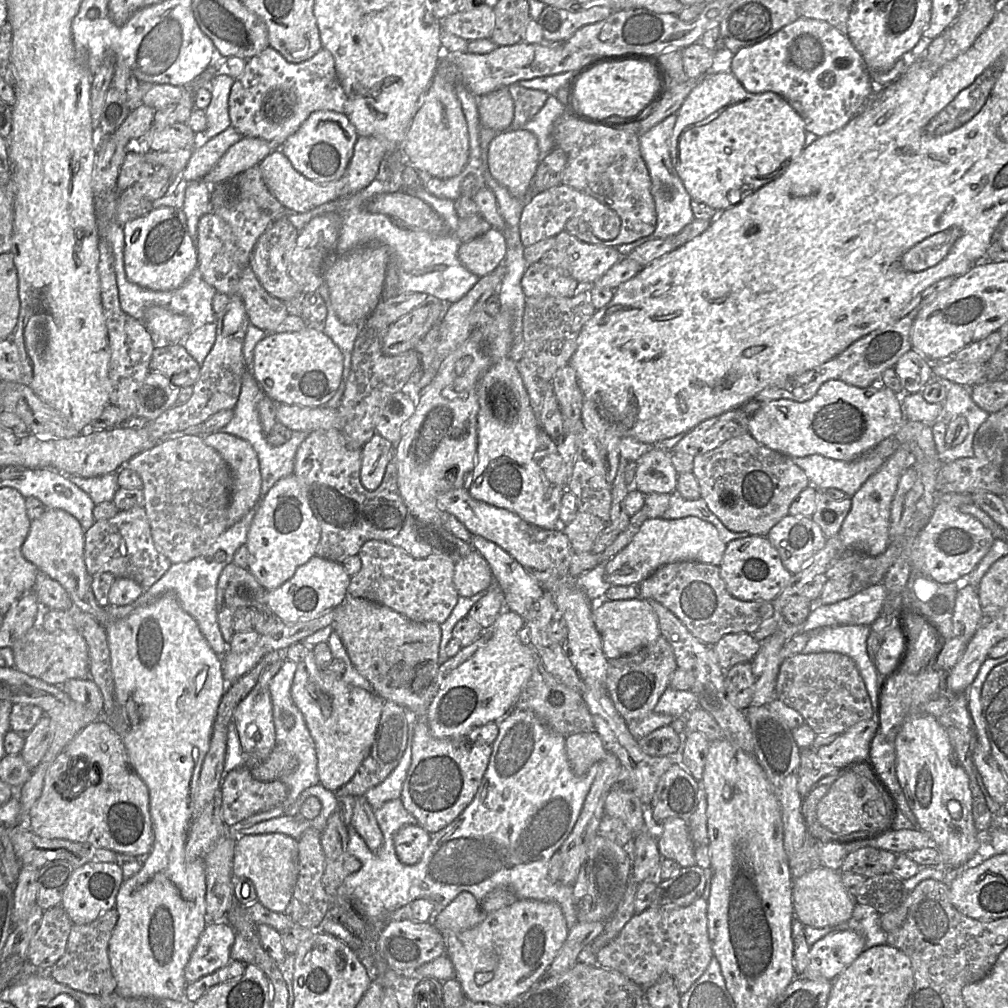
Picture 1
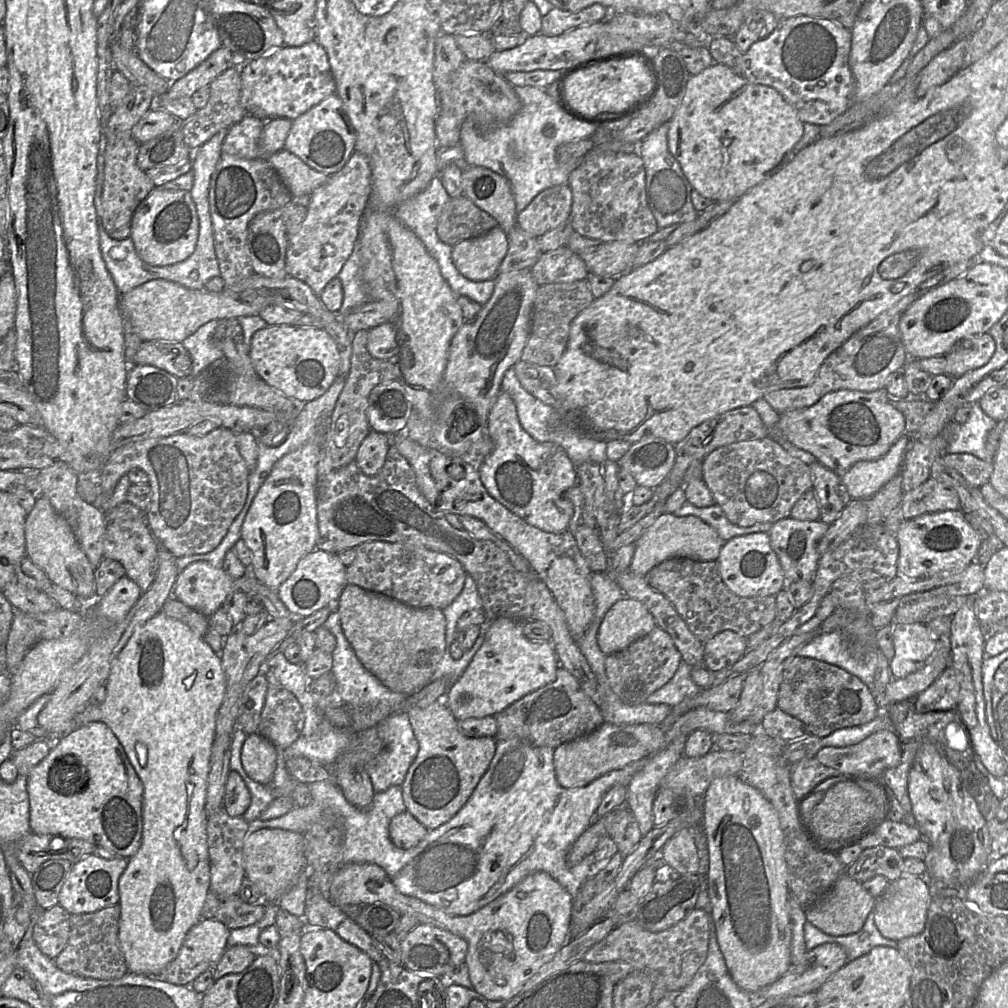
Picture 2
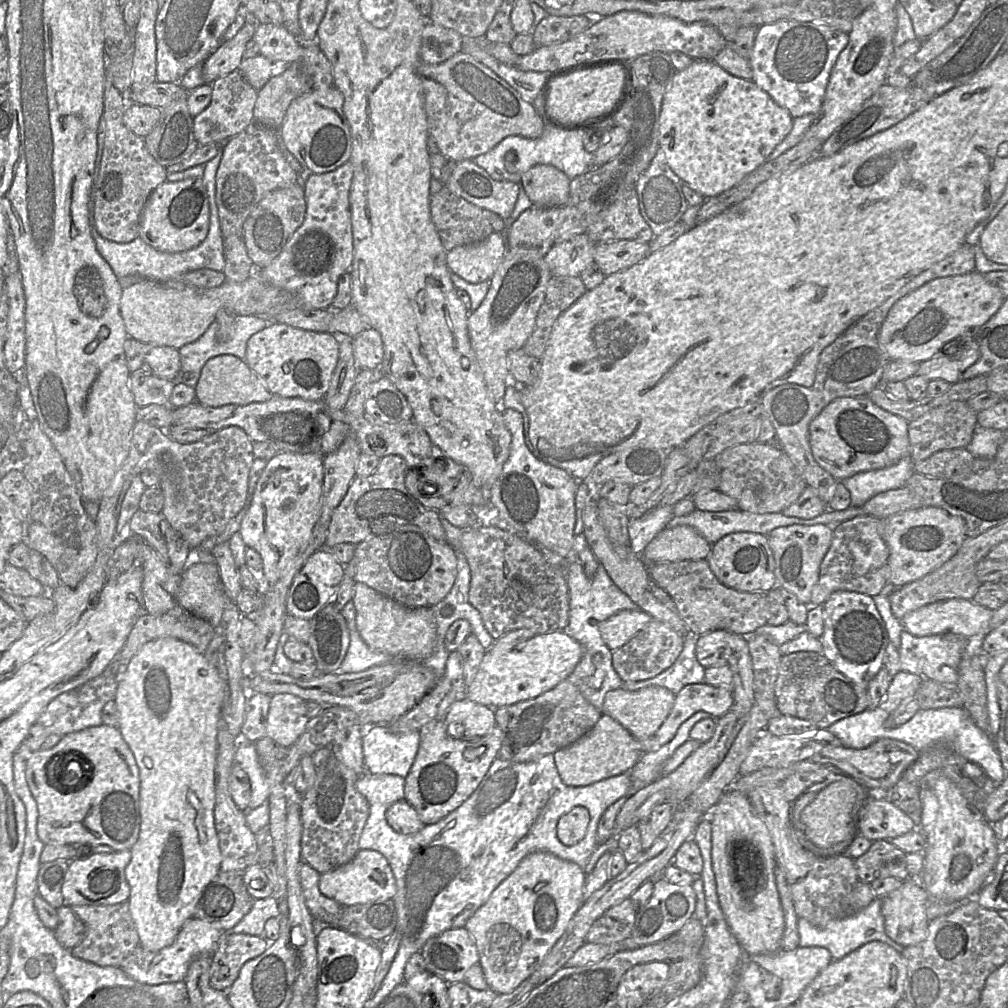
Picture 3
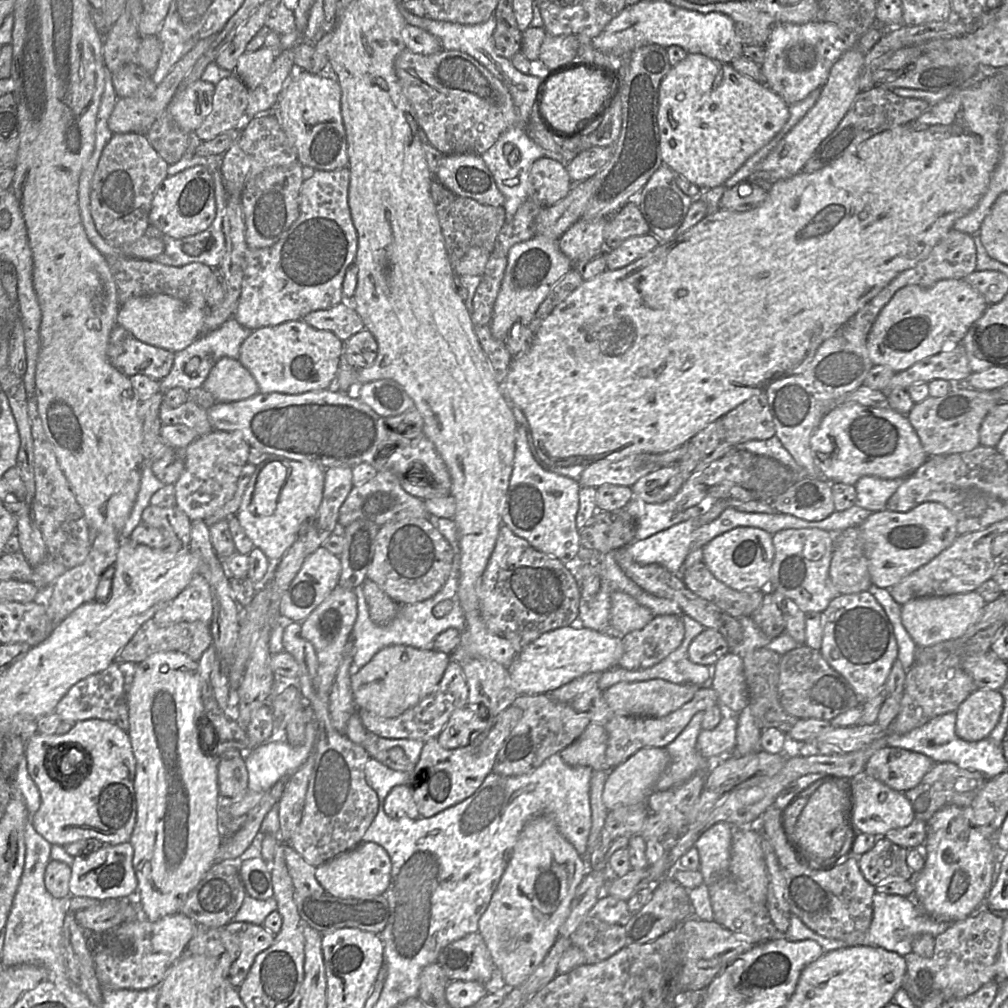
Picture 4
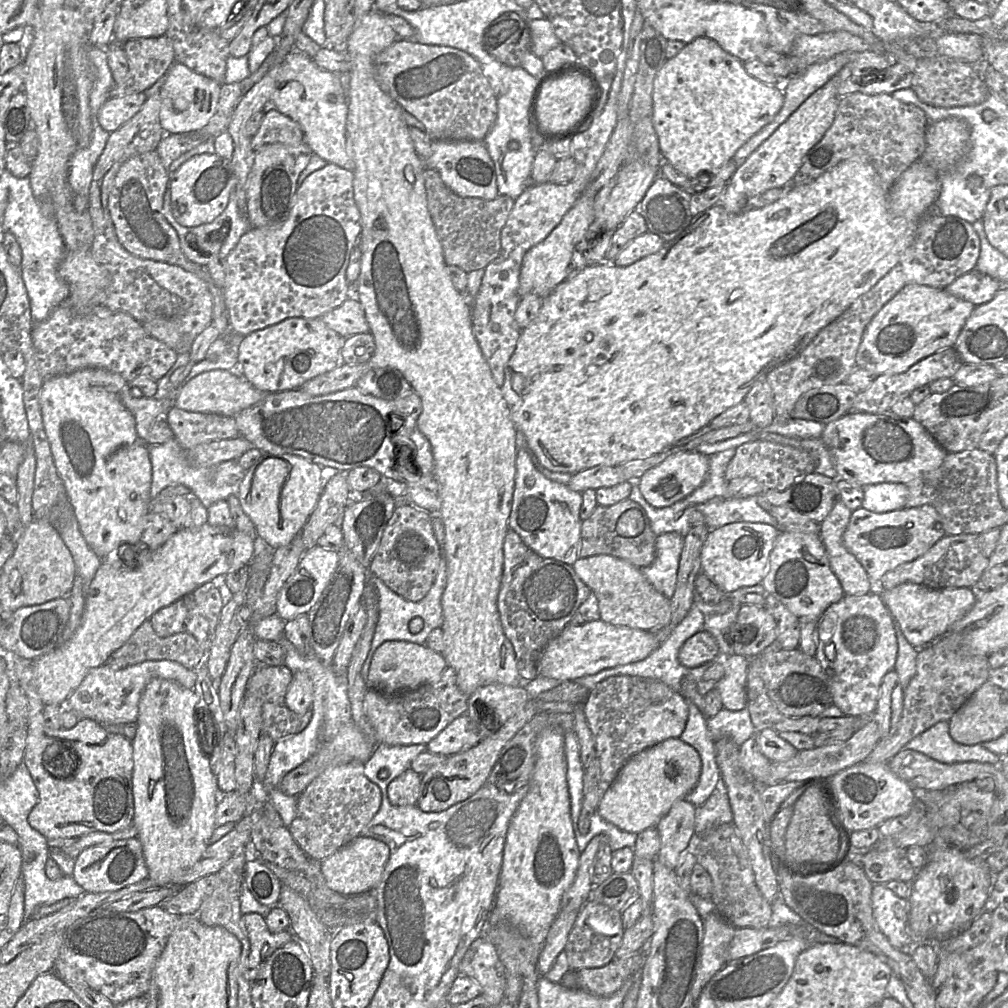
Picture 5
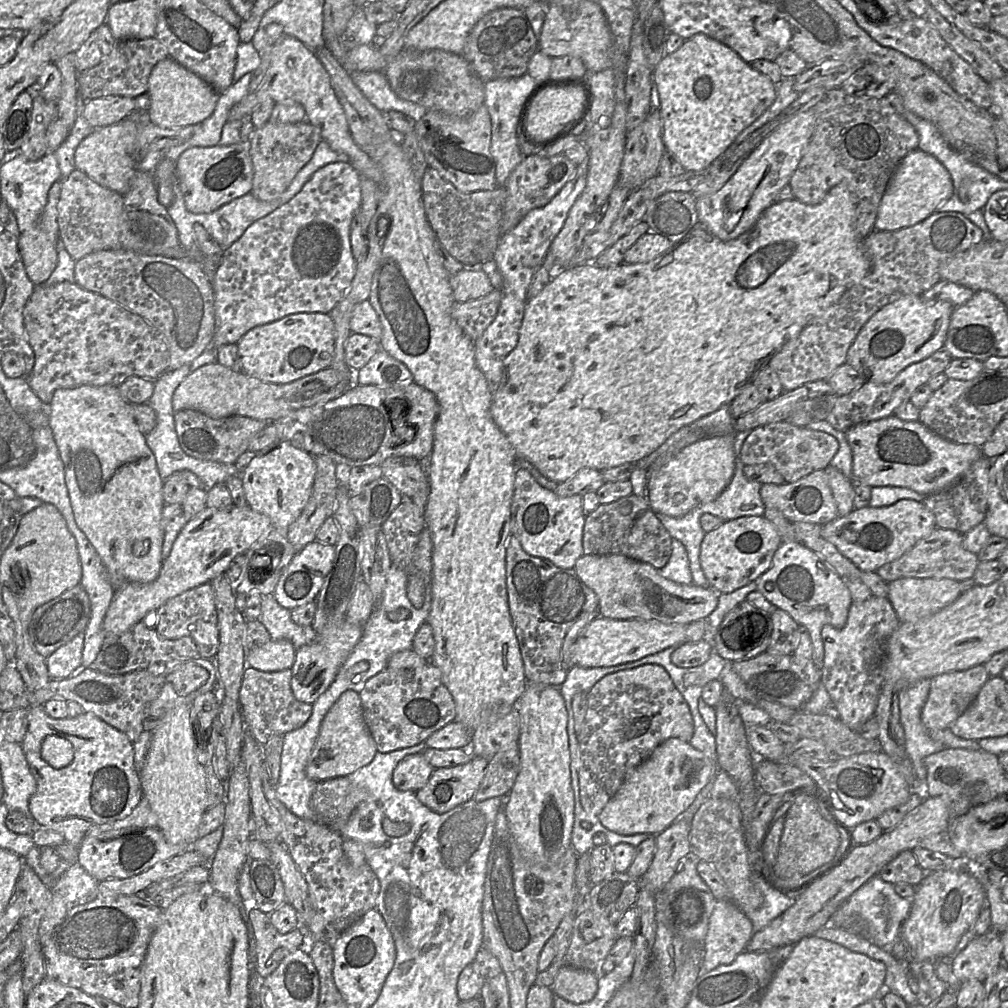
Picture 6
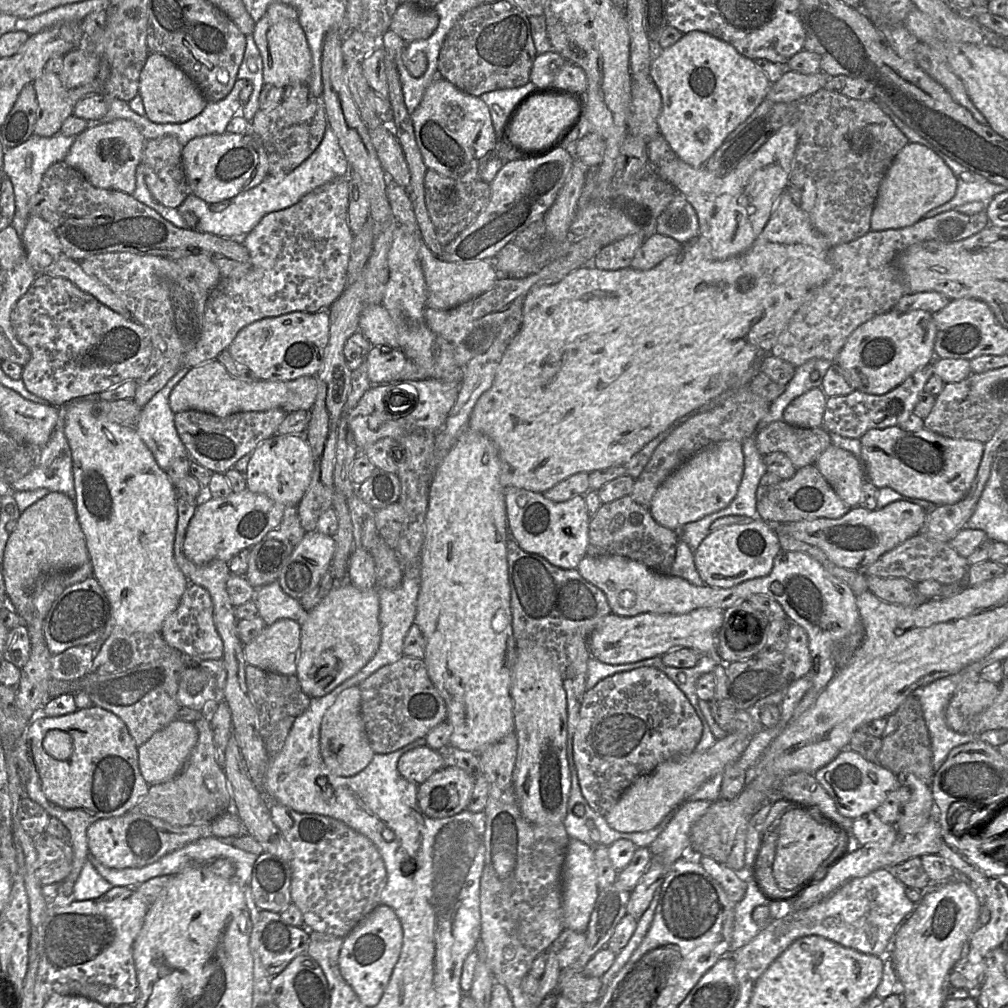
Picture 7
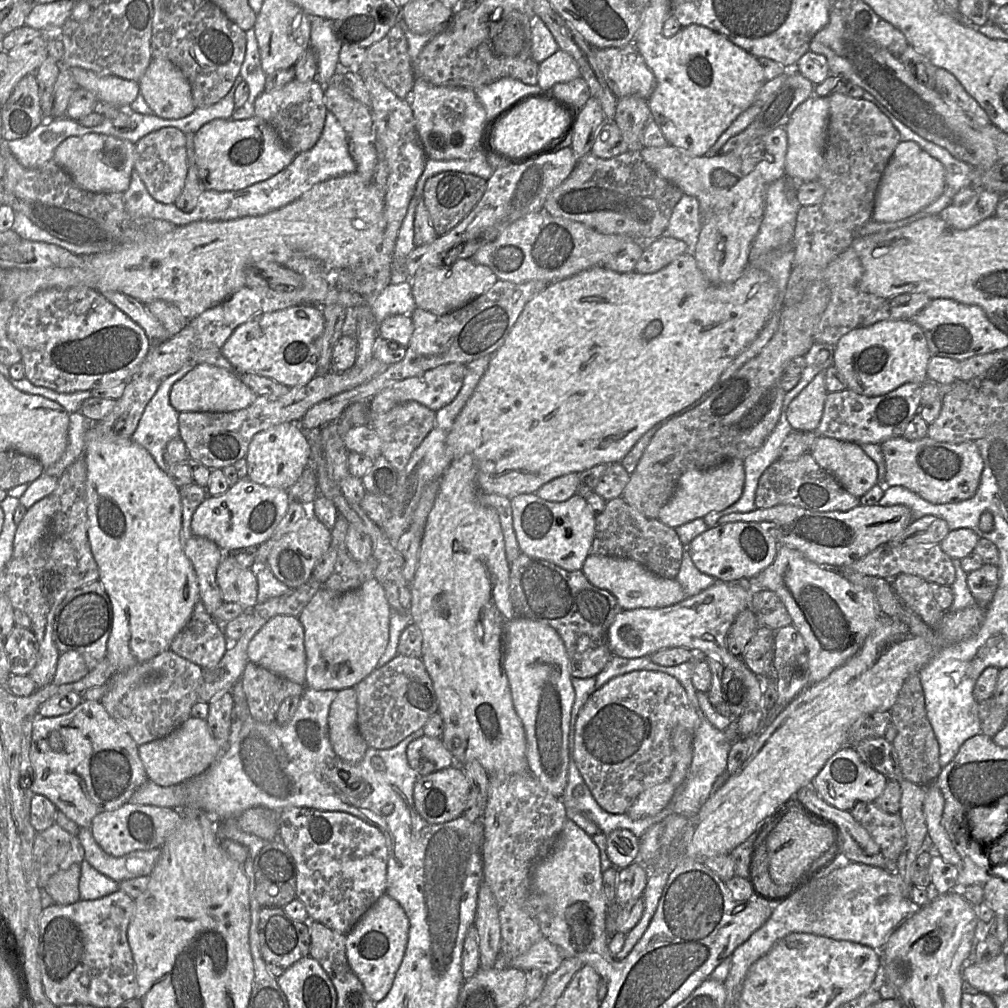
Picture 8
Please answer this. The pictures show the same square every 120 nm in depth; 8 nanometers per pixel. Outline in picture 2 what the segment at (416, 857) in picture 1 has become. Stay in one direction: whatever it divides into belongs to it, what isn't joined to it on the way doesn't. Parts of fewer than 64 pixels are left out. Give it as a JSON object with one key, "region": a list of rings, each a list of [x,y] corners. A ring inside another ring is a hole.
{"region":[[[406,810],[391,819],[389,833],[396,847],[407,850],[415,847],[427,835],[428,829]]]}

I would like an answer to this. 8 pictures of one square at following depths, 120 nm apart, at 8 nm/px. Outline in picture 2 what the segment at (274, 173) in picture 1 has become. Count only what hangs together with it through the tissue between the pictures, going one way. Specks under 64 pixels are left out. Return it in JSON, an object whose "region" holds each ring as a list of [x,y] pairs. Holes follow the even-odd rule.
{"region":[[[285,149],[273,153],[267,161],[293,197],[309,196],[329,179],[327,175],[310,168],[300,158]]]}

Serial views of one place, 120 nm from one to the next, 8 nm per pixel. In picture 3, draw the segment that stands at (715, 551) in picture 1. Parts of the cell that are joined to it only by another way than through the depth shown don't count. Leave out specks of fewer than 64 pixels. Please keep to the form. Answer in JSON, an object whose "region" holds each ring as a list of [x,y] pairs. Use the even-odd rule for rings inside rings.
{"region":[[[687,525],[666,527],[645,547],[641,556],[646,563],[707,559],[712,545]]]}

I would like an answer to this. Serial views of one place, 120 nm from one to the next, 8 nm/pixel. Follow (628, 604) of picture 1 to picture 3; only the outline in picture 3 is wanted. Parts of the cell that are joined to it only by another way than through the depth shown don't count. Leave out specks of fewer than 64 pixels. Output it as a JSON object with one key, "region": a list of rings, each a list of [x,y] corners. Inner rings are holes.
{"region":[[[641,609],[621,610],[600,622],[599,631],[603,641],[614,651],[626,644],[651,620],[652,617]]]}

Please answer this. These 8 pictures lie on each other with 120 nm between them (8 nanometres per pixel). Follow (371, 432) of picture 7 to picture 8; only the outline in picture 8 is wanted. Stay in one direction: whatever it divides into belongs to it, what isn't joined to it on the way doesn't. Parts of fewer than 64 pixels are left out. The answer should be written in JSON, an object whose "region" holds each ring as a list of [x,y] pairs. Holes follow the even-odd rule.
{"region":[[[447,363],[429,369],[421,375],[393,382],[369,399],[369,421],[374,413],[382,414],[396,404],[406,401],[416,401],[436,412],[456,397],[462,387],[464,376],[465,364]]]}

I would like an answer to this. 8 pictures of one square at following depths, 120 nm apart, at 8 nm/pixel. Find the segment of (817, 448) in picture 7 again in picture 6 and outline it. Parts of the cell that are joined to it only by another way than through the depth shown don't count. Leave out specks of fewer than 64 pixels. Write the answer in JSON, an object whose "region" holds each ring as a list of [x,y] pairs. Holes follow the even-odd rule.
{"region":[[[779,421],[752,430],[743,443],[739,457],[745,466],[771,464],[783,476],[785,483],[792,483],[816,470],[825,469],[838,447],[837,439],[830,434]]]}

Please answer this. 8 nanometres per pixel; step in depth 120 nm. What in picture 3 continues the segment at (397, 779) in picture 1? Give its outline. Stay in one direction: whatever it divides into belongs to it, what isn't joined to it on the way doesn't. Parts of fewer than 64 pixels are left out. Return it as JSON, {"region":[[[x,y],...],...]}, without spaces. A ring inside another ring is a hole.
{"region":[[[388,725],[368,727],[362,736],[365,771],[405,778],[415,760],[419,745],[418,731],[395,734]]]}

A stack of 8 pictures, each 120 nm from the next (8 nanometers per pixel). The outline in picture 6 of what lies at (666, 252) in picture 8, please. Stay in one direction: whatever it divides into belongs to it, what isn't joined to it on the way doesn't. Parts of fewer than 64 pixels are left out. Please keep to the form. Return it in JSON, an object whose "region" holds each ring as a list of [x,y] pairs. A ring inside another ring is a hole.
{"region":[[[648,231],[625,252],[623,263],[649,262],[667,252],[672,245],[673,243],[665,236]]]}

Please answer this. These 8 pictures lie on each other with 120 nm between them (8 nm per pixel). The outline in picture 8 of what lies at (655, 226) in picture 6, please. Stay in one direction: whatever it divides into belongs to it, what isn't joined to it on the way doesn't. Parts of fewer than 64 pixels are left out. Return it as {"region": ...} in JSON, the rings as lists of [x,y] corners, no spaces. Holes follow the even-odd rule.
{"region":[[[683,194],[673,209],[665,235],[683,240],[689,249],[694,249],[701,230],[699,201]]]}

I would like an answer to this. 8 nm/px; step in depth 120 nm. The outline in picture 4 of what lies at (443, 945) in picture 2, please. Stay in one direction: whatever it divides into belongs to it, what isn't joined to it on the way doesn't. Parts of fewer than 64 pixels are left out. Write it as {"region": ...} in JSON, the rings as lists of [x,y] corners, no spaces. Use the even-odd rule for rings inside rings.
{"region":[[[472,932],[445,946],[436,963],[451,980],[475,980],[481,983],[491,977],[495,965],[479,932]]]}

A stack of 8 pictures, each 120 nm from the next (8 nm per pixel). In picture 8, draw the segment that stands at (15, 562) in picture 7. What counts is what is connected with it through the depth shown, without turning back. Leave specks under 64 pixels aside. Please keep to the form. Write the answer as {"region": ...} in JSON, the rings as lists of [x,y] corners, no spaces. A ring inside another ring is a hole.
{"region":[[[52,493],[27,509],[17,525],[13,540],[13,558],[23,556],[45,537],[55,511],[56,499]]]}

